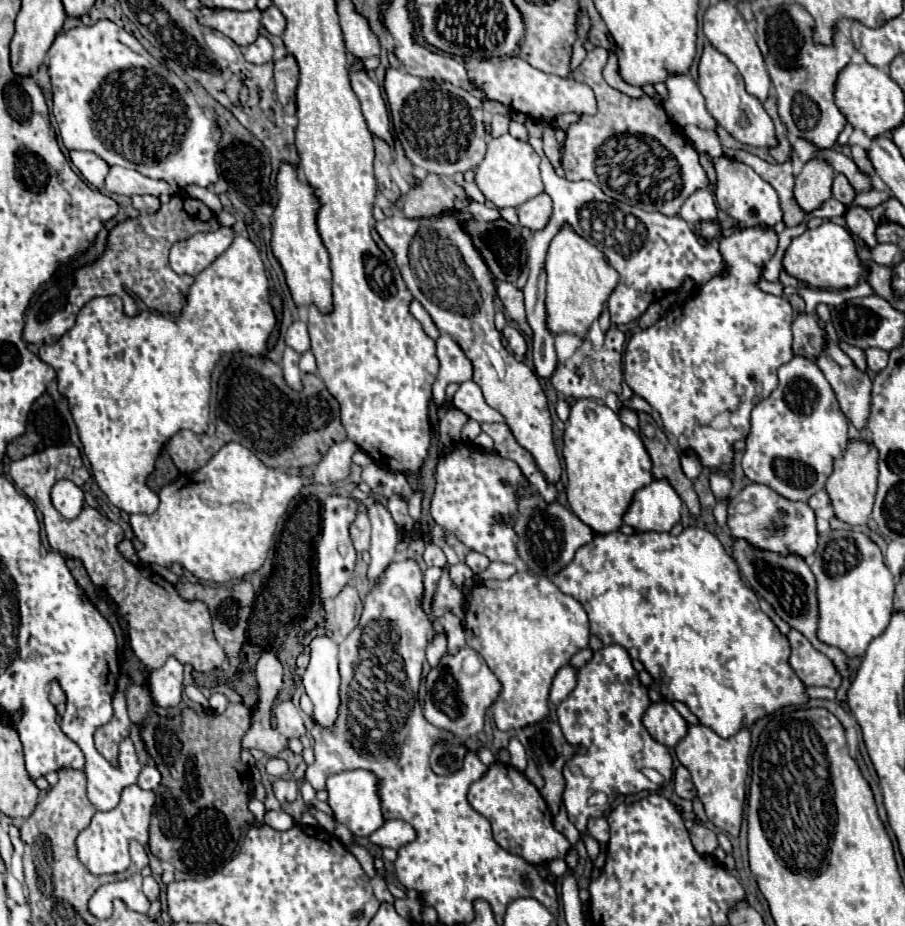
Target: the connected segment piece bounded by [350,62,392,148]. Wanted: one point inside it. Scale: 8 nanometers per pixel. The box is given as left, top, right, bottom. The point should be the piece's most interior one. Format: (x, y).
(373, 107)

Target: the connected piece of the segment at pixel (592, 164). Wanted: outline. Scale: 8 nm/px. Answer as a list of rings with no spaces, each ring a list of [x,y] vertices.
[[[594,48],[586,54],[582,64],[572,72],[572,76],[580,82],[586,82],[598,100],[598,114],[596,116],[582,116],[580,122],[572,124],[566,132],[566,142],[562,150],[562,168],[566,172],[568,180],[590,180],[594,182],[606,196],[638,206],[642,210],[656,210],[664,216],[676,216],[680,212],[682,202],[694,194],[696,190],[708,188],[710,182],[698,162],[698,152],[686,142],[682,132],[674,126],[674,122],[666,116],[662,108],[662,100],[652,100],[648,96],[634,100],[614,88],[610,88],[602,76],[602,70],[606,66],[608,52],[604,48]]]

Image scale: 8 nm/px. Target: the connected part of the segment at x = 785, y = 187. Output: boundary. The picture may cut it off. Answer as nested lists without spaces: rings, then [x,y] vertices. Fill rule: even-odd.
[[[728,150],[728,156],[734,160],[740,160],[744,164],[748,164],[762,180],[766,180],[776,194],[780,196],[780,208],[784,212],[784,224],[788,228],[796,226],[796,200],[792,196],[792,188],[794,188],[794,174],[792,174],[792,164],[784,162],[784,164],[768,164],[764,160],[760,160],[758,156],[744,152],[744,150]]]

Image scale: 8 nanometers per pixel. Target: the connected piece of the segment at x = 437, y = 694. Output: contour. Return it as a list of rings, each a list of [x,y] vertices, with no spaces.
[[[464,646],[458,654],[450,656],[444,654],[438,668],[432,668],[432,672],[426,676],[426,704],[424,704],[424,716],[430,724],[434,724],[438,730],[452,732],[460,738],[476,736],[484,728],[484,714],[490,708],[490,704],[496,700],[500,692],[500,682],[492,674],[492,670],[486,666],[484,660],[480,660],[480,670],[474,674],[466,674],[464,660],[474,658],[478,652]]]

